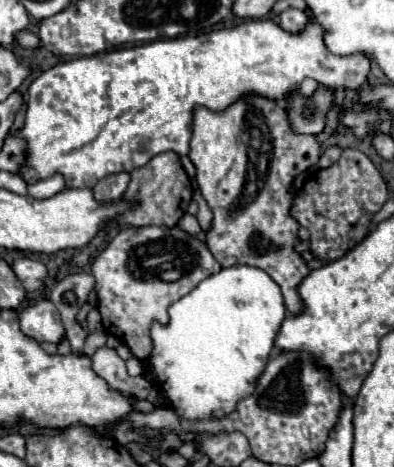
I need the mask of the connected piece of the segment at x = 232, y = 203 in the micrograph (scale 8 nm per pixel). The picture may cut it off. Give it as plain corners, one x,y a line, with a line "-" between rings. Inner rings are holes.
245,95
225,107
223,111
211,111
203,105
193,109
193,137
189,159
197,169
197,185
213,211
213,225
207,231
207,245
213,257
221,267
233,265
251,265
263,269
281,289
287,311
297,313
301,309
301,299
297,297
297,285
309,275
307,263
295,251
297,239
297,221
289,217
291,193
289,185
293,179
307,171
311,165
319,161
321,145
313,135
295,135
285,121
285,105
279,101
261,97
261,95

